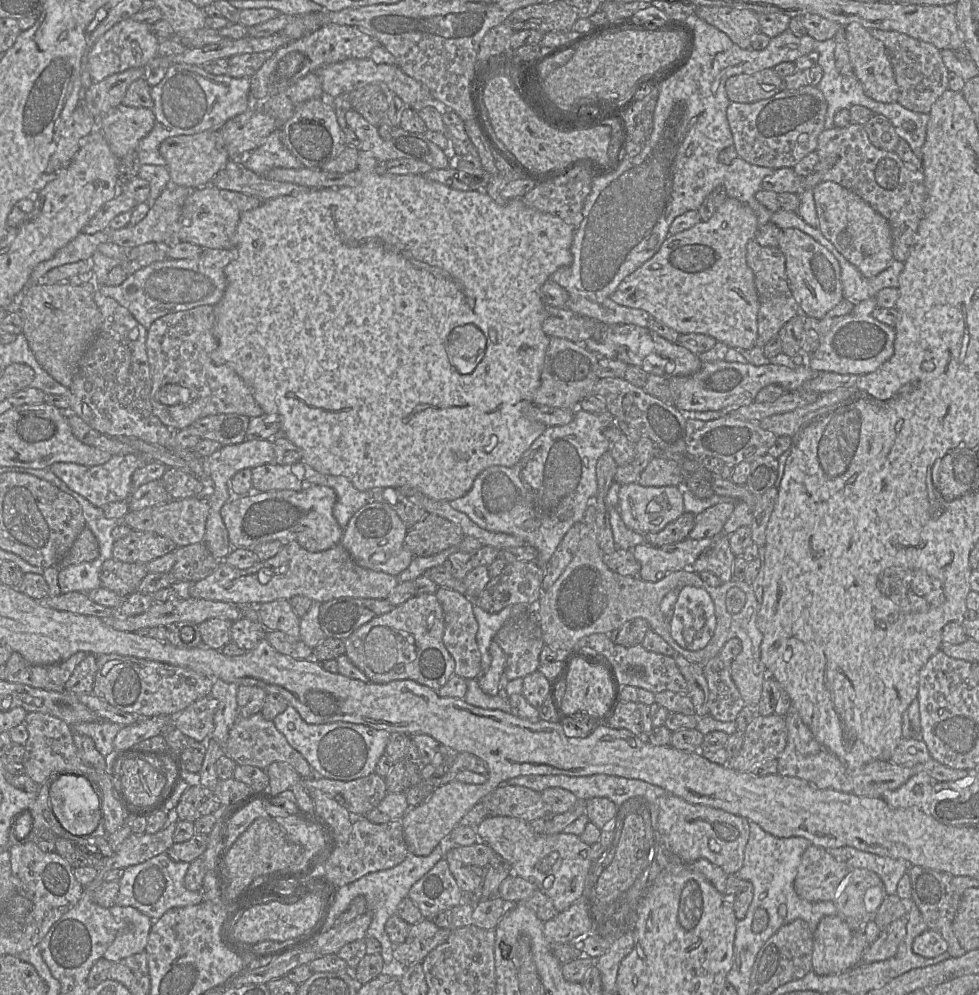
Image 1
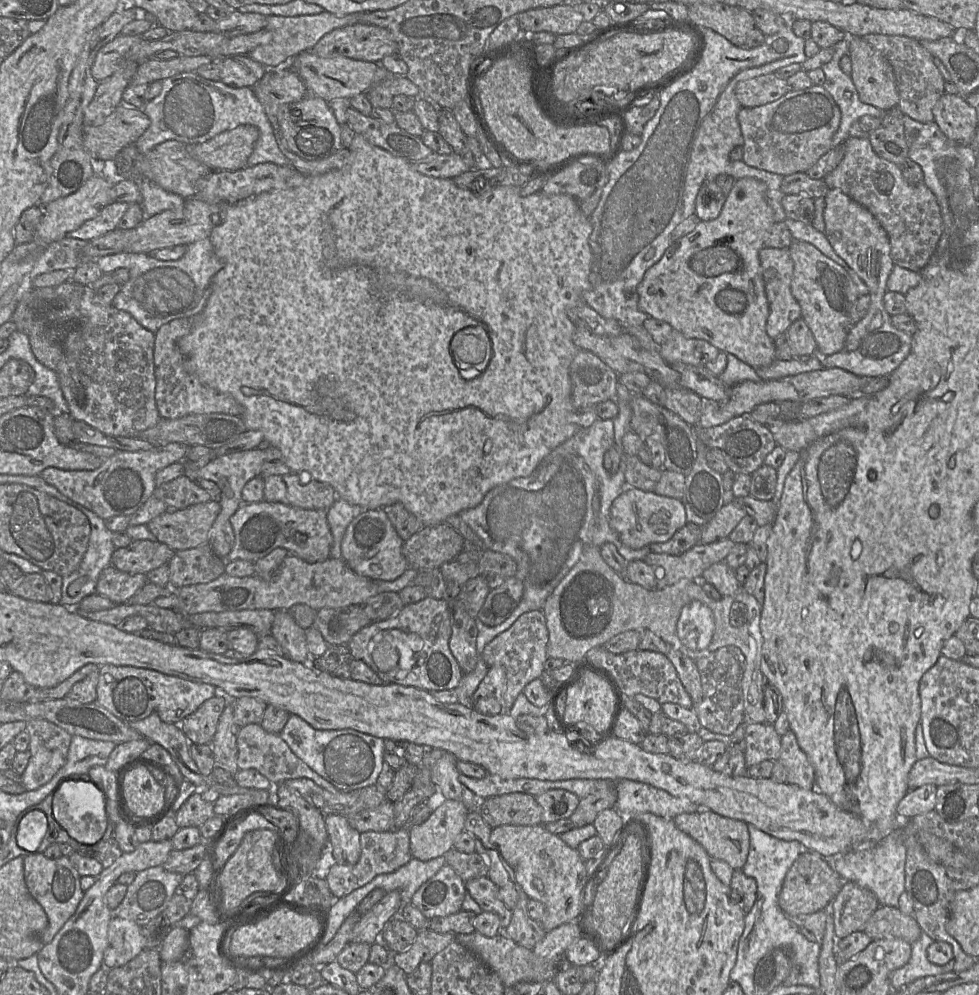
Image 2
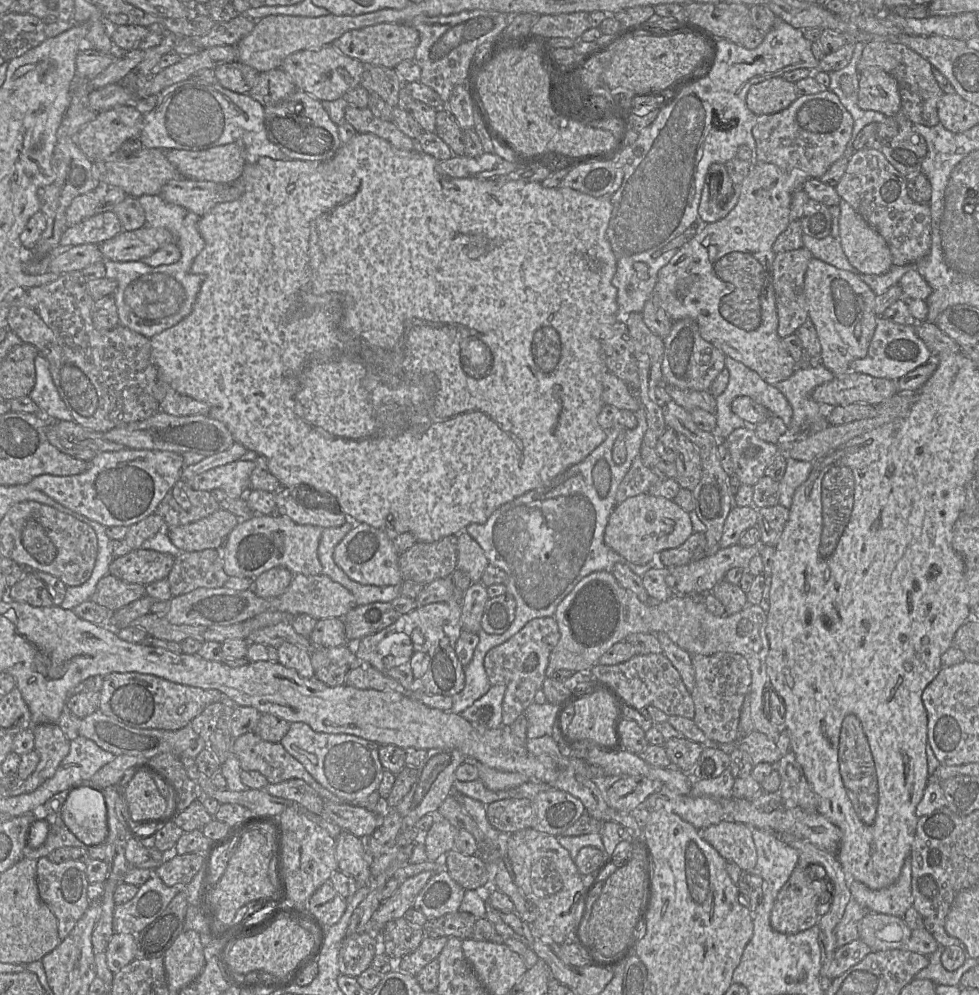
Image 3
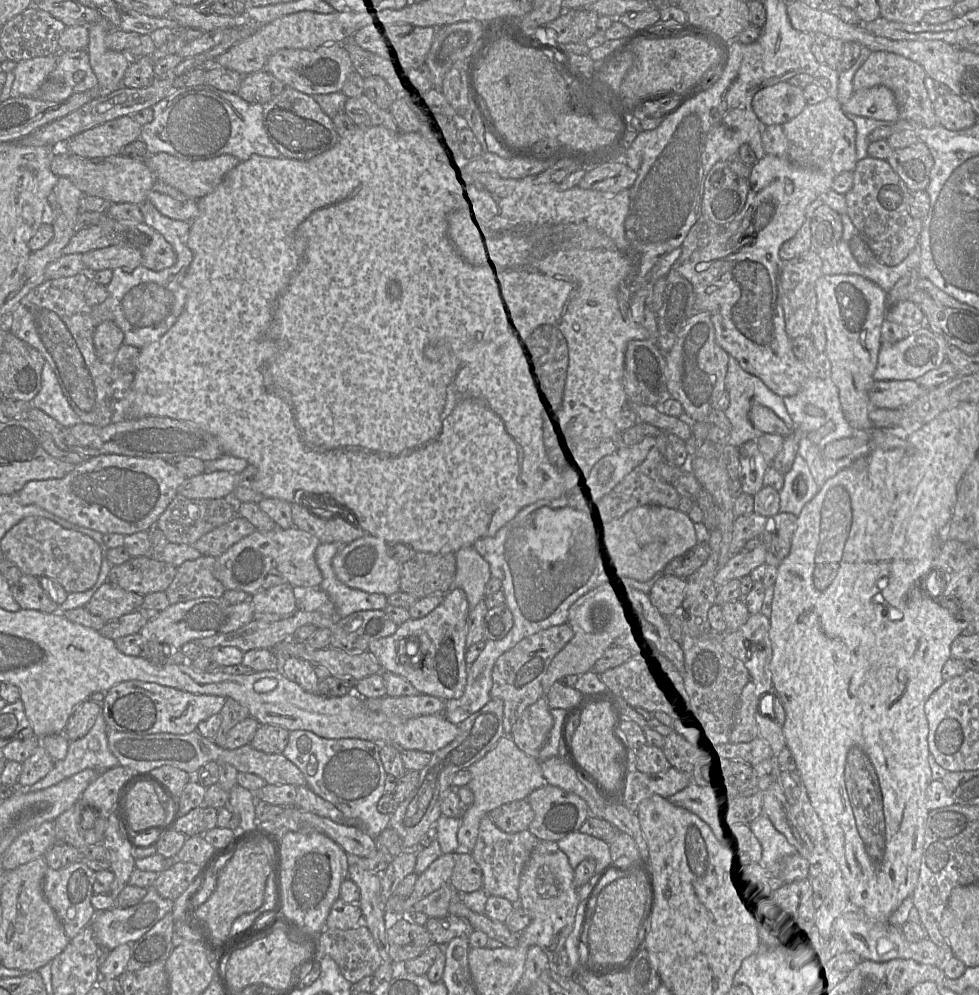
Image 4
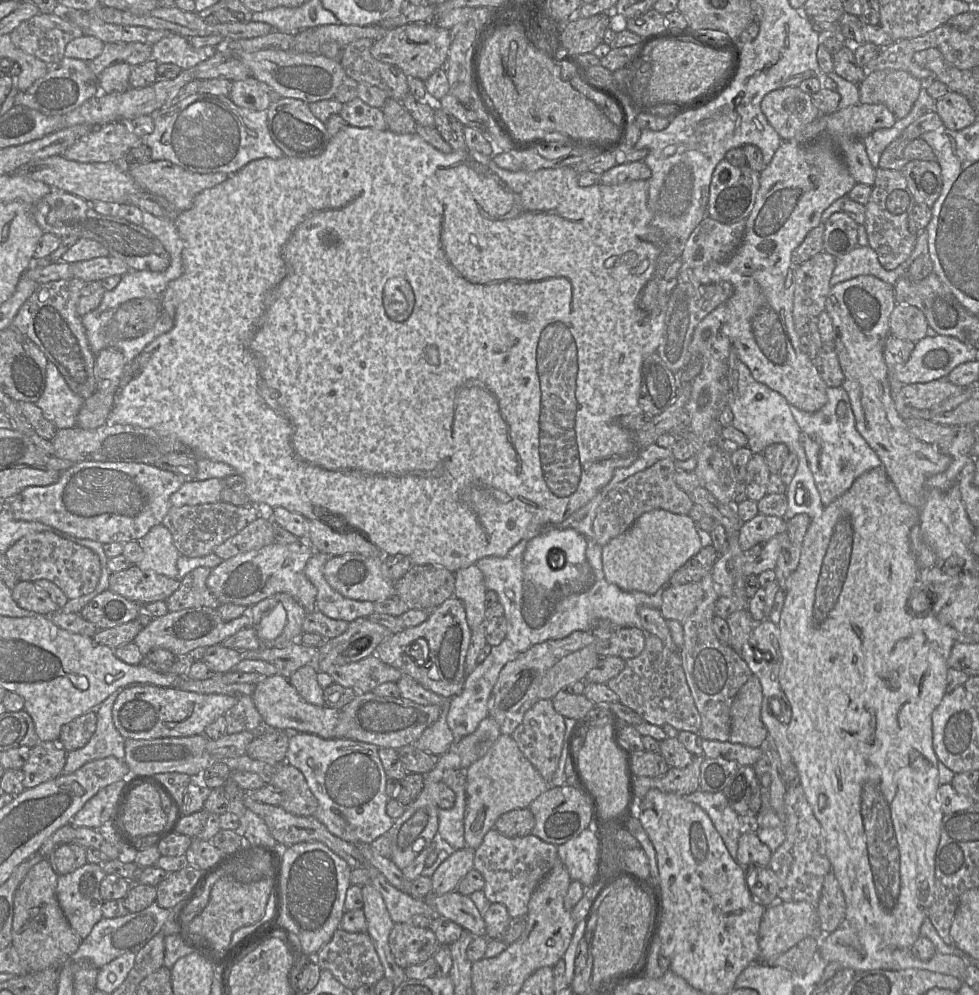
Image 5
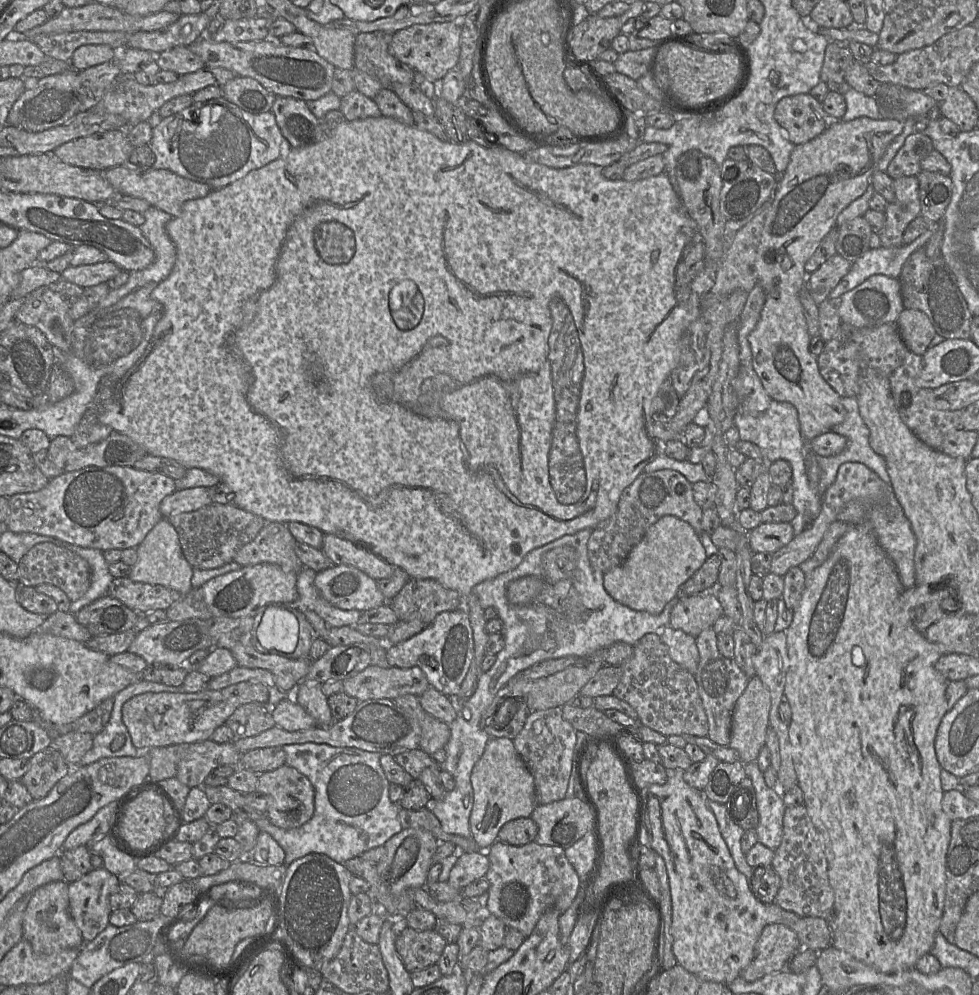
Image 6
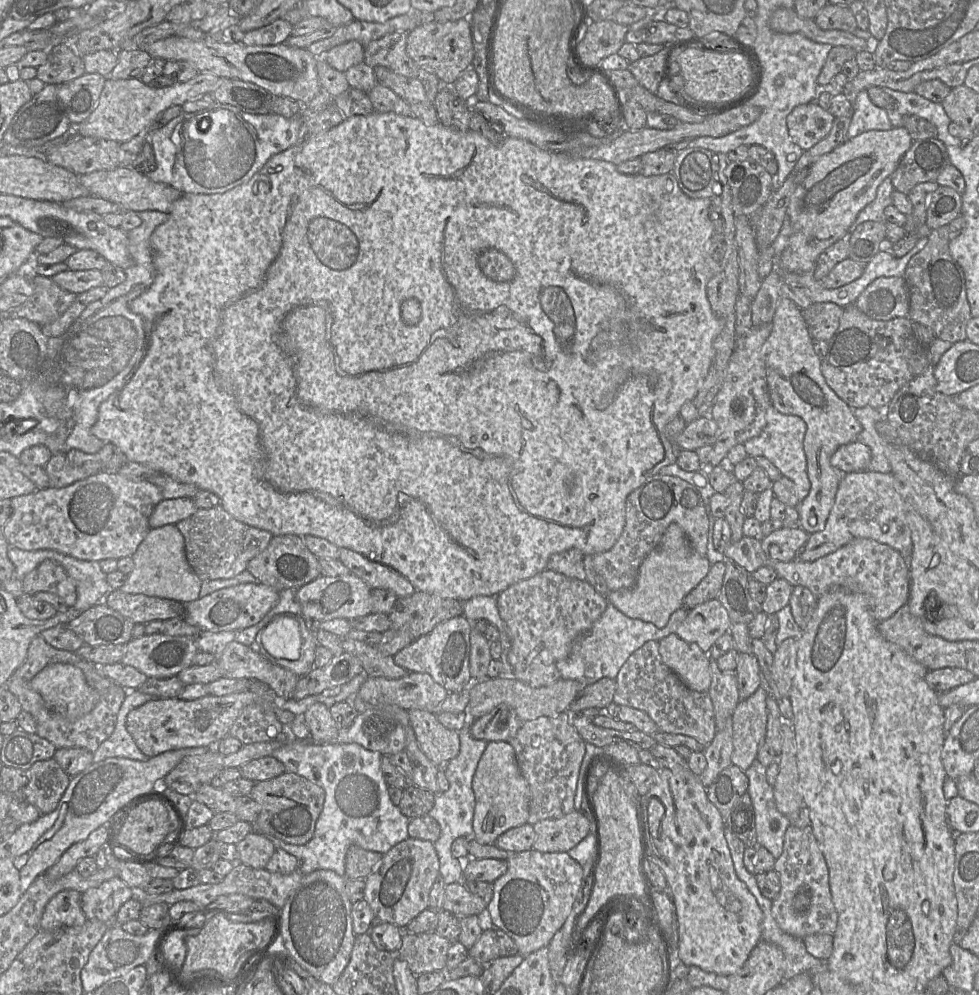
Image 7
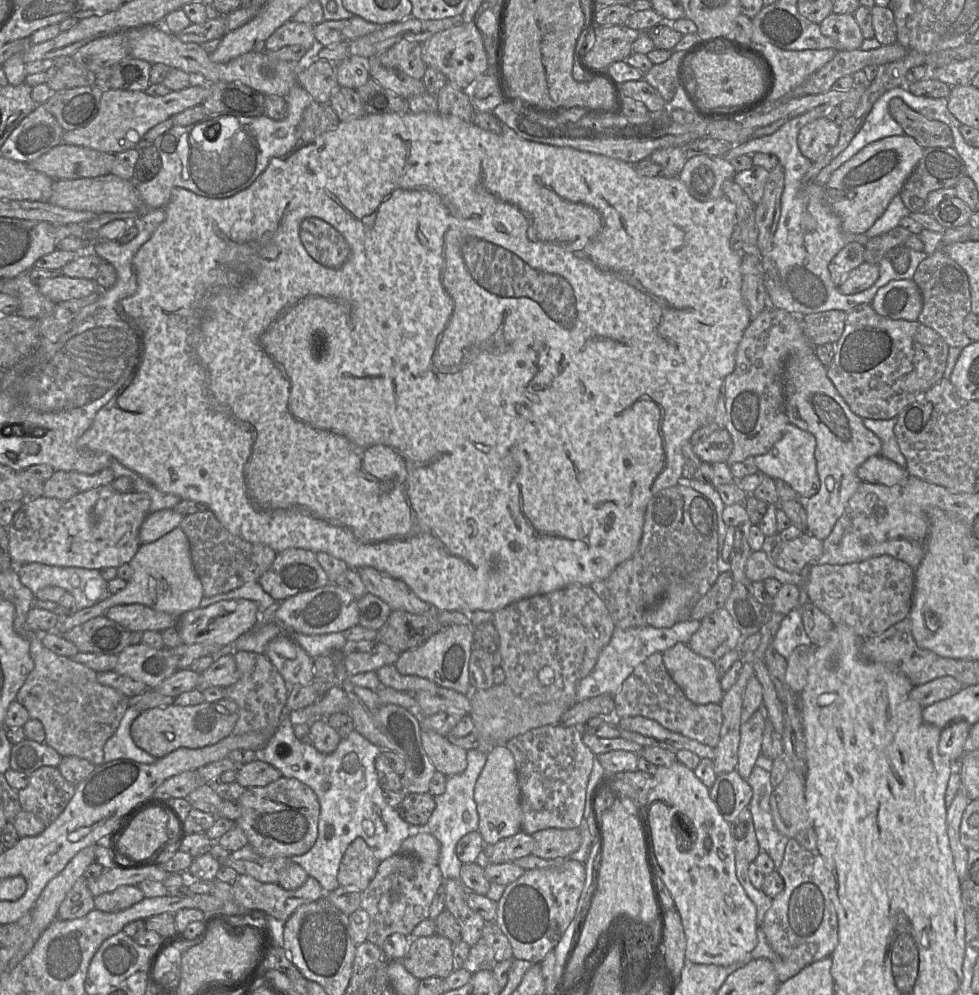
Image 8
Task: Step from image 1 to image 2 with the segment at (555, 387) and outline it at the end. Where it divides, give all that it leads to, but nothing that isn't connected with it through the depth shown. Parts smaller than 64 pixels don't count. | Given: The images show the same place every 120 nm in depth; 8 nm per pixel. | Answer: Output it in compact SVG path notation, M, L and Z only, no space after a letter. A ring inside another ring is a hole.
M584 349L578 351L570 366L570 378L575 408L594 407L607 400L616 402L618 374L592 352Z

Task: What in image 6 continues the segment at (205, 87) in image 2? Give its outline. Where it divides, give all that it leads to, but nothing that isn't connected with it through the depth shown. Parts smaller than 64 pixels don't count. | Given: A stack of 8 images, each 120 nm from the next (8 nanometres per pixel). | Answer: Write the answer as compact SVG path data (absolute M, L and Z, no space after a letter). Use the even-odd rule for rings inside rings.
M224 97L193 103L184 110L156 119L149 143L154 155L153 169L166 169L181 177L221 189L250 171L286 156L291 149L271 111L252 114Z

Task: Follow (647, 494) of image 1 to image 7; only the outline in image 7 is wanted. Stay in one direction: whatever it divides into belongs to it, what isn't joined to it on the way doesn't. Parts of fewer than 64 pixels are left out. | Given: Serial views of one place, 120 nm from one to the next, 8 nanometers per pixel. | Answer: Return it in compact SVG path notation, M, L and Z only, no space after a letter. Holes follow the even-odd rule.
M672 523L666 529L658 547L642 562L635 585L608 594L607 600L630 618L650 622L658 628L667 625L671 615L684 607L683 601L708 574L711 563L695 552L682 528Z

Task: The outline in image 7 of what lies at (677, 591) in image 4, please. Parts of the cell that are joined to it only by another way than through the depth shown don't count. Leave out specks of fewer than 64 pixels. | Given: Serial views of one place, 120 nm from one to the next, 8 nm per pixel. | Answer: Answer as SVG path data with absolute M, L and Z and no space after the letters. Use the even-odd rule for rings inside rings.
M713 599L689 610L676 634L688 643L696 643L708 654L717 639L730 632L731 624L726 608Z

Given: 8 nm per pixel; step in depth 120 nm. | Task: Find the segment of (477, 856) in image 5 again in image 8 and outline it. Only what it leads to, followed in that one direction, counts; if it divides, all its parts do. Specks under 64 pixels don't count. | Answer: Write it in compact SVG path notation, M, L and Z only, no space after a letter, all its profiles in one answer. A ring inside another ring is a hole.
M567 858L559 868L531 869L508 884L497 902L496 924L509 940L513 958L540 964L573 921L585 883L585 866Z

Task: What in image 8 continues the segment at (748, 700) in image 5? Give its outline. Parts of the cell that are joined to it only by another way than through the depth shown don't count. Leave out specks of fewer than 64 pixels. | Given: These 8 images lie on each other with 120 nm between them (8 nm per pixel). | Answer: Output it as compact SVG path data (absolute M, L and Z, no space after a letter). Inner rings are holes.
M761 708L748 721L740 725L740 741L736 769L739 775L745 780L750 776L756 760L761 753L766 720L764 710Z

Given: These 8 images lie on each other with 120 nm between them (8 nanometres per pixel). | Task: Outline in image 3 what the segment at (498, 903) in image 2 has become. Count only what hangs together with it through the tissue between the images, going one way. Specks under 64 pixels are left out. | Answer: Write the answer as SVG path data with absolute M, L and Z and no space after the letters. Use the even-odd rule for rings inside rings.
M486 902L486 918L492 924L496 934L503 938L512 938L521 941L526 946L532 948L534 935L532 927L528 923L522 921L520 917L514 913L503 913L490 906Z

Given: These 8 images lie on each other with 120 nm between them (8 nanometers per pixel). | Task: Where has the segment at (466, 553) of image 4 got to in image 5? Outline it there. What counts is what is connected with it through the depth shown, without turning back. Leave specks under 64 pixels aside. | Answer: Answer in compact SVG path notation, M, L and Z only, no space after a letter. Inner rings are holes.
M476 564L455 572L454 596L464 604L466 620L471 631L485 619L486 591L484 576Z

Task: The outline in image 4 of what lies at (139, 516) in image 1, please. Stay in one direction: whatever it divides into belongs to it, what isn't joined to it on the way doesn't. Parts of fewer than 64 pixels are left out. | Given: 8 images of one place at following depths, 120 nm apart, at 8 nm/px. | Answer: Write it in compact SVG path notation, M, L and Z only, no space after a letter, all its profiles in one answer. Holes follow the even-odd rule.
M237 515L228 523L203 535L193 544L193 547L202 555L218 558L232 545L255 530L256 527L251 522Z

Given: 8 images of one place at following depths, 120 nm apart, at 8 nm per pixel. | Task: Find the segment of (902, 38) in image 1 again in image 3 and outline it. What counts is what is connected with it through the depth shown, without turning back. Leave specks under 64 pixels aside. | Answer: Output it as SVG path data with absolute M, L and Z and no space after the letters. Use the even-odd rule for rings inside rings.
M880 40L880 41L870 41L867 42L864 46L863 49L863 53L862 56L860 58L860 61L858 62L858 66L857 66L857 72L858 72L858 82L859 82L859 73L861 73L862 71L864 71L865 69L871 68L871 67L876 67L879 68L883 71L885 71L886 73L888 73L889 75L891 75L898 84L898 88L899 88L899 94L900 94L900 98L901 98L901 111L905 114L905 116L912 122L915 124L921 124L923 126L927 126L927 127L933 127L936 126L940 123L939 117L938 117L938 101L940 99L940 97L942 96L942 94L944 94L944 92L941 90L939 84L937 83L933 73L932 73L932 65L929 63L929 61L927 61L926 59L924 59L921 55L919 55L918 53L914 52L913 50L911 50L910 48L908 48L907 46L898 43L898 42L892 42L889 40Z

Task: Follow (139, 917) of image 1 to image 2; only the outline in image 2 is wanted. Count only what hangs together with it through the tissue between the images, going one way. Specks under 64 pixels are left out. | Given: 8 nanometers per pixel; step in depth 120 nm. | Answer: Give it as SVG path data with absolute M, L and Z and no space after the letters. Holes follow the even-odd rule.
M117 916L109 922L108 943L103 956L103 967L107 970L125 965L145 949L141 927Z

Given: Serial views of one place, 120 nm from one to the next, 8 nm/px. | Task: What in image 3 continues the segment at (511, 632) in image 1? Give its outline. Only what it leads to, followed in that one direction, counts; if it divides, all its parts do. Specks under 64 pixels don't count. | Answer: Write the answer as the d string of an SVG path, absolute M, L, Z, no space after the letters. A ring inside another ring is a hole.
M539 617L528 621L522 629L504 643L490 649L484 658L484 667L491 685L504 684L506 692L502 703L502 724L510 726L534 702L548 666L549 656L560 639L554 617Z

